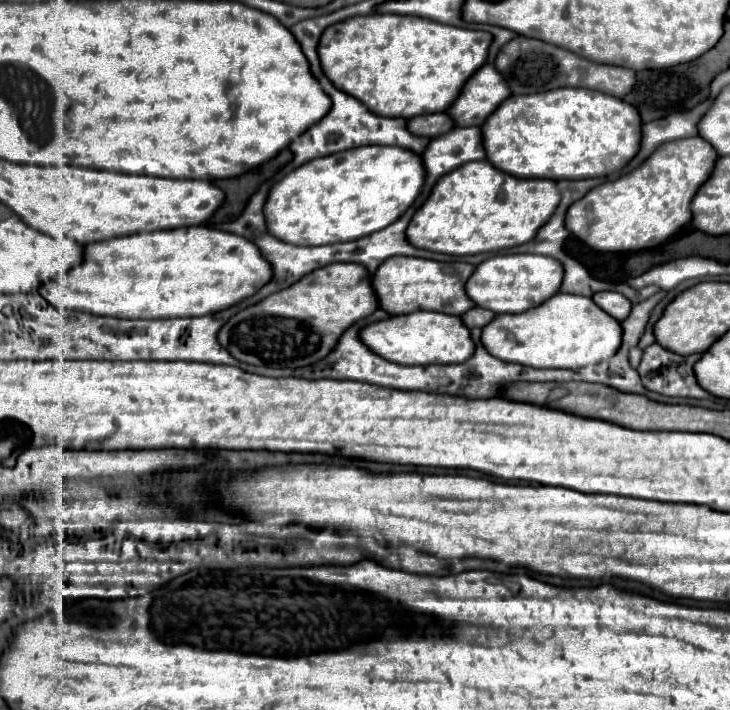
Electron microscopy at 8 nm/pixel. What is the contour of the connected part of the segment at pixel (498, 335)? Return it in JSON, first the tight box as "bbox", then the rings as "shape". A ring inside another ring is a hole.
{"bbox":[482,292,622,370],"shape":[[[558,292],[546,304],[522,314],[498,314],[484,330],[482,344],[492,356],[532,368],[578,370],[612,358],[622,346],[622,324],[602,312],[592,298]]]}

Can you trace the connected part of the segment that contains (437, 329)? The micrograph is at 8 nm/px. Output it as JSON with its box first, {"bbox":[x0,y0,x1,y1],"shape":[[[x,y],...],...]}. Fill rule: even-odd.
{"bbox":[360,312,474,366],"shape":[[[412,312],[402,316],[390,316],[380,322],[372,322],[362,328],[360,338],[368,348],[382,358],[388,358],[396,364],[410,364],[410,366],[428,366],[428,364],[458,364],[468,360],[474,354],[474,342],[464,326],[462,318],[450,316],[444,312]]]}

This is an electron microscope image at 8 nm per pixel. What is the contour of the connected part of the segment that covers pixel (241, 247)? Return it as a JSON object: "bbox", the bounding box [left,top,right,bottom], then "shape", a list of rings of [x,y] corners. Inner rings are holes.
{"bbox":[38,226,272,318],"shape":[[[190,226],[174,232],[142,232],[100,244],[88,244],[82,266],[58,276],[58,280],[42,284],[38,292],[60,310],[82,310],[114,318],[194,318],[216,314],[240,304],[266,286],[272,276],[272,264],[262,256],[254,242],[230,232]]]}

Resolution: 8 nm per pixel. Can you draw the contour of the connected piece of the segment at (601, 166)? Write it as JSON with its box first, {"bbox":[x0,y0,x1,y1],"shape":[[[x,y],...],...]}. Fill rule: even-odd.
{"bbox":[482,88,642,180],"shape":[[[556,88],[528,96],[510,96],[490,114],[482,126],[482,136],[488,162],[502,172],[518,178],[576,180],[604,176],[608,170],[620,170],[626,162],[630,162],[640,150],[642,120],[632,104],[610,94],[586,88]]]}

